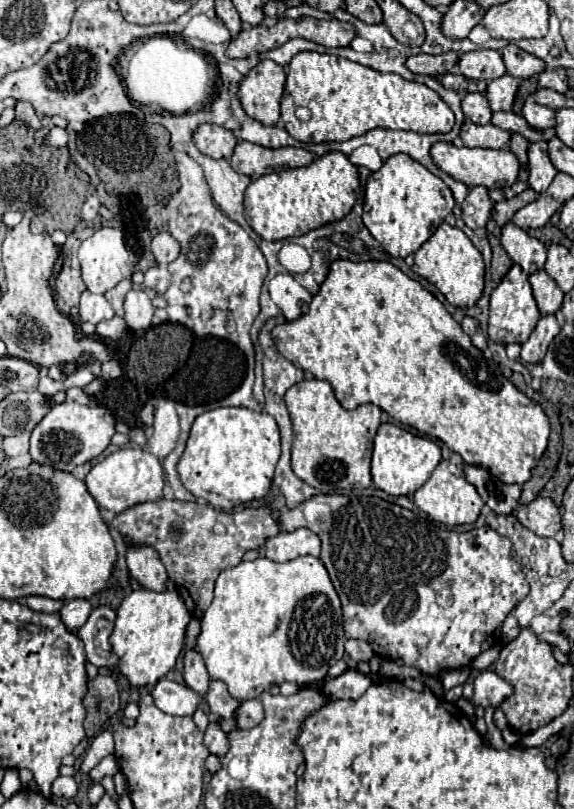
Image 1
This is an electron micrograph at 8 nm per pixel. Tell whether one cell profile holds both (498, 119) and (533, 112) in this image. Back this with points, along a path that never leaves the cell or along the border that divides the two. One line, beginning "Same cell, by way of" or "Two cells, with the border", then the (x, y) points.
Two cells, with the border (521, 114), (525, 121), (535, 129), (547, 130), (548, 128), (555, 128)

